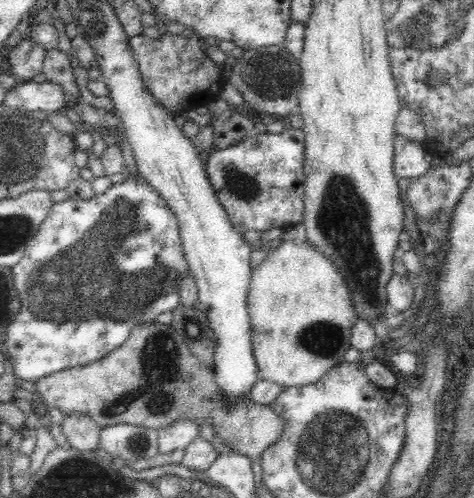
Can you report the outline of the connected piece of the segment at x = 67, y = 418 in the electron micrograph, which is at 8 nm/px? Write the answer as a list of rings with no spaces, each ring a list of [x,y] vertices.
[[[72,412],[64,415],[61,430],[66,438],[66,445],[79,451],[93,451],[99,448],[101,427],[87,414]]]

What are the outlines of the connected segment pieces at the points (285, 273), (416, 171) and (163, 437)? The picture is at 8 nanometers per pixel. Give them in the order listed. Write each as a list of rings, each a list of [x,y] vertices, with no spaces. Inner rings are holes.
[[[287,235],[277,248],[269,250],[261,264],[252,269],[252,276],[250,278],[246,298],[249,325],[251,328],[251,345],[258,367],[258,375],[262,379],[275,382],[283,387],[293,386],[300,388],[301,386],[314,384],[328,372],[328,369],[337,365],[339,362],[342,362],[344,354],[351,348],[352,326],[354,326],[357,318],[356,313],[354,313],[354,303],[352,303],[352,295],[350,295],[348,283],[344,281],[344,278],[340,275],[340,272],[336,269],[334,263],[332,263],[332,259],[326,257],[326,255],[322,255],[320,251],[316,250],[316,247],[312,247],[312,243],[308,240],[296,244],[293,235]]]
[[[400,135],[394,141],[393,174],[398,178],[412,180],[421,177],[430,170],[430,161],[434,154],[427,151],[423,142],[410,140]]]
[[[174,420],[172,424],[158,429],[159,453],[168,454],[174,450],[185,450],[190,442],[196,440],[198,428],[195,420]]]

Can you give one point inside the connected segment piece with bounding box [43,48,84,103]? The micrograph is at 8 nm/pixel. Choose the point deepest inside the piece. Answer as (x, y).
(57, 68)

